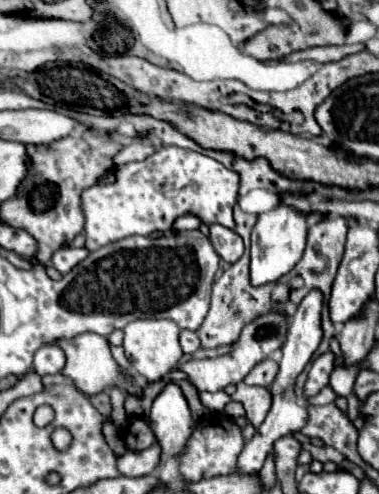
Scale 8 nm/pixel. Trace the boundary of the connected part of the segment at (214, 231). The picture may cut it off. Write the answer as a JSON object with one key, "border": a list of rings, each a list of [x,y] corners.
{"border":[[[213,225],[209,231],[209,241],[211,241],[213,249],[217,251],[217,255],[227,263],[235,263],[243,255],[243,241],[231,229]]]}

